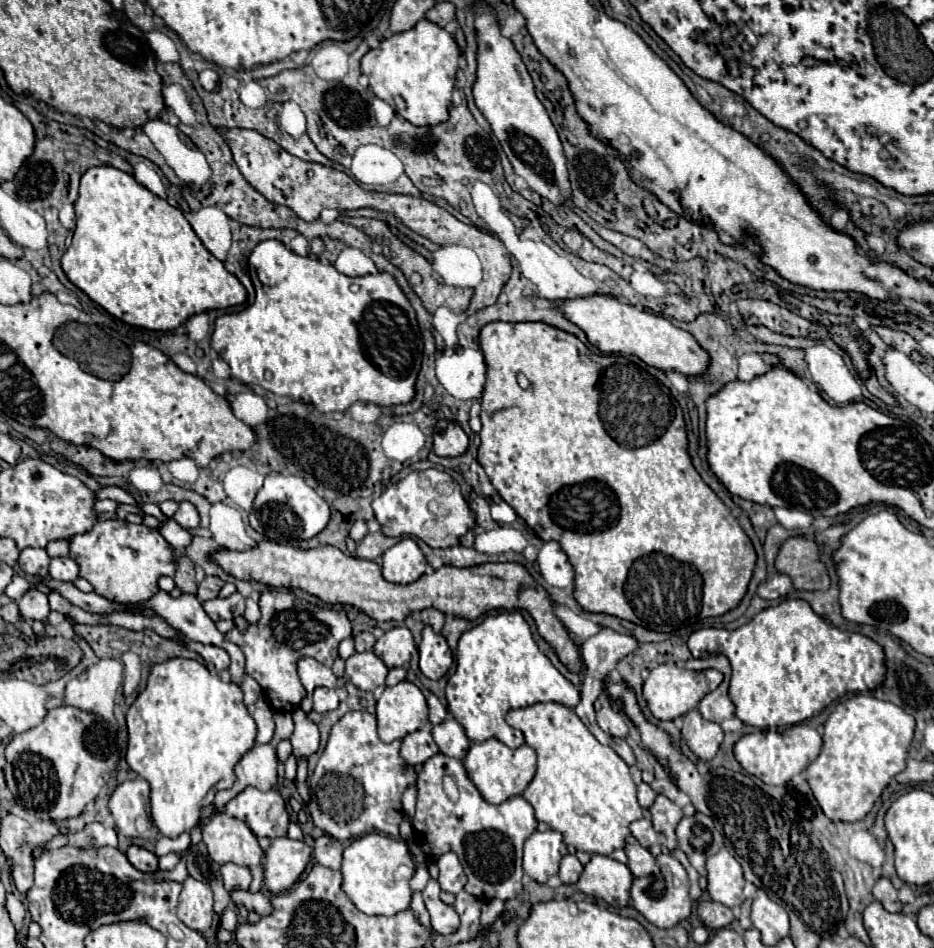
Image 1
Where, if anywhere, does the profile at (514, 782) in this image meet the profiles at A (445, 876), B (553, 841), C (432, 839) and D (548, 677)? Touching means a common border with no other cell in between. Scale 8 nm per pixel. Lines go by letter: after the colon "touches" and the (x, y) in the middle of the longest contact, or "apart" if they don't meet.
A: apart
B: apart
C: touches (479, 791)
D: touches (499, 741)

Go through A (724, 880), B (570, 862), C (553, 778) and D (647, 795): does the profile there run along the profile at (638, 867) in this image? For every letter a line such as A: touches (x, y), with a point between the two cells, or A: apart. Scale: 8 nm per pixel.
A: apart
B: apart
C: touches (625, 840)
D: apart

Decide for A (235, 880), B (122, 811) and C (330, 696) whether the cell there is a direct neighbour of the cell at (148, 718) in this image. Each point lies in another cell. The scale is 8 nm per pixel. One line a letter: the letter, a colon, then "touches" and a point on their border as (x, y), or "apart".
A: apart
B: touches (150, 803)
C: apart

